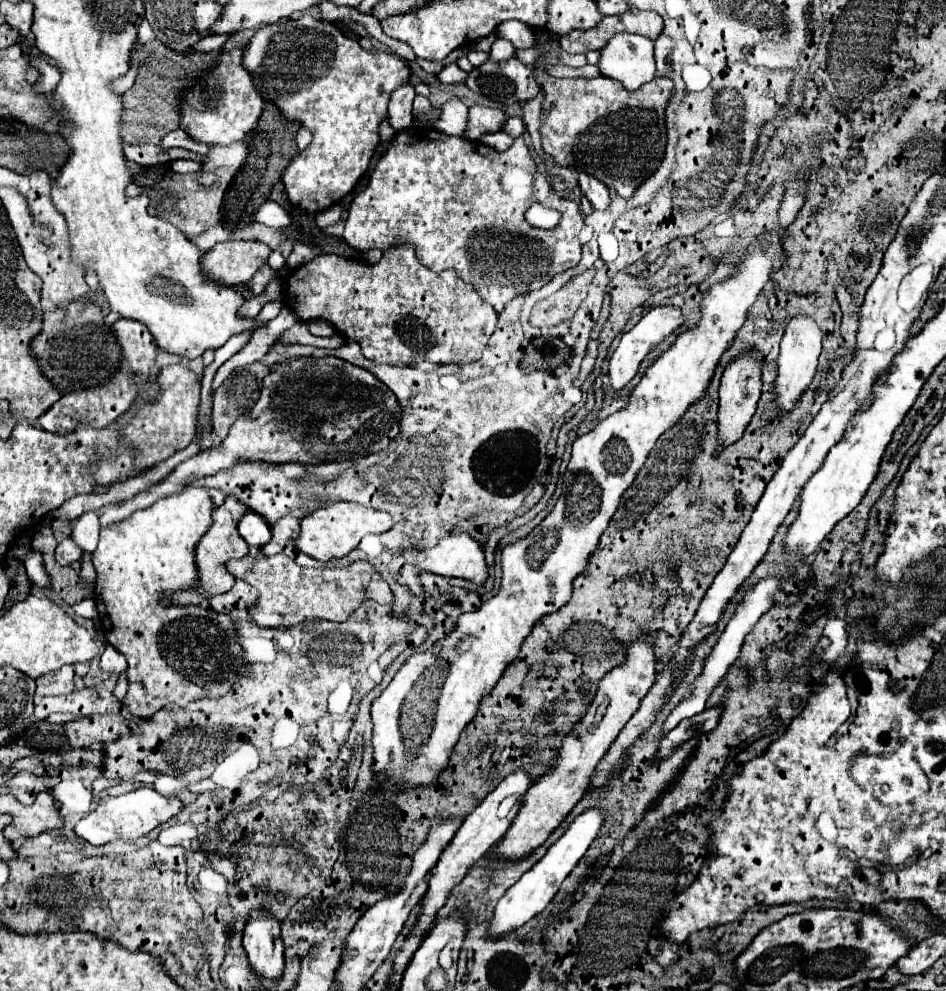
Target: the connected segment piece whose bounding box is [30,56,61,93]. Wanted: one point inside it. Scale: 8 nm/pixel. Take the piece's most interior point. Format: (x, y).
(50, 76)

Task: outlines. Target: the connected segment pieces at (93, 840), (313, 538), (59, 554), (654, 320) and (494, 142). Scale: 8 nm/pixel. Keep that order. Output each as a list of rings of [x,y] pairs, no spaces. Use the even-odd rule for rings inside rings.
[[[137,788],[137,790],[131,790],[123,796],[107,798],[105,802],[101,802],[91,814],[87,814],[83,820],[77,822],[75,834],[81,836],[83,840],[87,840],[89,844],[95,844],[95,846],[107,844],[119,836],[133,840],[133,838],[139,838],[139,836],[151,832],[159,824],[167,822],[179,810],[181,810],[179,800],[167,800],[159,792],[155,792],[153,788]]]
[[[325,502],[301,518],[301,530],[295,538],[295,548],[303,554],[327,562],[331,558],[343,558],[349,554],[365,534],[381,534],[391,528],[391,516],[387,512],[357,504],[357,502]]]
[[[67,536],[59,546],[57,546],[57,552],[55,552],[55,558],[57,558],[57,562],[59,564],[71,564],[71,562],[75,562],[75,560],[79,560],[81,558],[81,548],[73,542],[73,538],[71,536]]]
[[[657,306],[657,308],[651,308],[629,332],[625,332],[609,360],[609,380],[611,380],[611,386],[615,390],[621,390],[625,384],[631,382],[631,378],[637,374],[639,370],[639,364],[641,360],[647,356],[649,348],[657,342],[661,342],[665,336],[669,336],[675,328],[679,328],[683,324],[683,314],[679,308],[675,306]]]
[[[497,132],[497,134],[483,134],[481,138],[479,138],[483,144],[487,144],[487,146],[491,146],[491,148],[495,148],[497,152],[503,152],[503,150],[507,150],[509,146],[511,146],[511,142],[513,142],[513,138],[509,136],[509,134],[503,134],[503,132]]]

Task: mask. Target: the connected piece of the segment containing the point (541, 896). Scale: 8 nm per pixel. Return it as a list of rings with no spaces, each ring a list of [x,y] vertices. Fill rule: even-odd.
[[[601,806],[587,808],[583,814],[579,814],[571,822],[571,826],[565,830],[565,834],[547,850],[547,854],[529,872],[525,872],[513,884],[513,888],[509,888],[509,892],[497,902],[495,916],[493,916],[491,926],[489,926],[489,934],[491,936],[503,936],[503,934],[507,934],[507,932],[511,932],[511,930],[527,924],[535,914],[539,914],[551,902],[551,898],[557,894],[561,882],[569,876],[569,872],[585,856],[587,848],[597,838],[603,822],[605,822],[605,810]]]

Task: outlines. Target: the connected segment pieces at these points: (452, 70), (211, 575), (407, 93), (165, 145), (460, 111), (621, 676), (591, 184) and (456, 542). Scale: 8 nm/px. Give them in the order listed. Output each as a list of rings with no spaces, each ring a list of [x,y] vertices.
[[[449,62],[443,66],[443,70],[439,72],[439,80],[445,84],[455,84],[455,82],[463,82],[467,78],[467,72],[463,72],[457,62]]]
[[[227,496],[225,502],[213,510],[213,524],[209,526],[209,530],[203,534],[203,538],[199,540],[197,548],[195,548],[195,566],[197,566],[197,586],[189,588],[189,590],[173,590],[171,594],[167,594],[163,598],[165,606],[197,606],[203,600],[209,600],[217,594],[223,594],[227,590],[231,590],[231,586],[235,584],[235,578],[225,570],[223,562],[229,558],[243,558],[247,554],[247,546],[245,542],[241,542],[241,536],[237,534],[237,518],[241,518],[241,514],[247,510],[245,504],[241,504],[237,498]]]
[[[406,83],[393,92],[389,100],[389,122],[395,130],[403,130],[413,126],[413,100],[415,97],[414,87]]]
[[[183,130],[169,132],[169,134],[167,134],[167,138],[161,138],[161,142],[159,142],[159,148],[163,148],[163,150],[171,150],[171,148],[177,148],[177,146],[187,148],[187,150],[197,152],[197,154],[205,154],[205,152],[209,150],[209,146],[207,146],[207,144],[199,144],[199,142],[191,140]]]
[[[449,100],[443,104],[443,114],[437,120],[435,128],[439,132],[463,136],[467,130],[467,106],[461,100]]]
[[[641,634],[637,640],[633,640],[627,646],[627,654],[621,666],[615,666],[615,670],[609,670],[601,678],[597,692],[587,708],[587,714],[563,738],[563,746],[549,774],[545,774],[545,778],[539,778],[529,788],[529,794],[525,796],[525,806],[521,806],[521,812],[517,814],[517,818],[509,826],[509,832],[505,834],[505,838],[495,850],[497,858],[501,860],[523,858],[533,848],[541,846],[547,840],[547,836],[561,824],[561,820],[587,792],[587,786],[591,782],[593,770],[597,768],[597,762],[601,762],[603,754],[615,742],[625,722],[629,722],[633,712],[637,712],[637,706],[641,704],[641,698],[645,698],[645,694],[649,692],[649,686],[653,686],[655,676],[657,676],[657,658],[655,658],[653,636]]]
[[[579,172],[579,188],[597,210],[605,210],[609,206],[609,190],[597,178],[593,178],[585,172]]]
[[[451,532],[451,534],[443,536],[437,546],[427,548],[427,550],[411,548],[411,550],[405,550],[403,556],[405,556],[405,560],[409,564],[417,566],[423,572],[431,572],[431,574],[439,574],[439,576],[467,578],[467,580],[473,580],[475,584],[483,584],[487,580],[487,564],[485,564],[481,544],[477,540],[473,540],[469,534],[465,534],[465,532]]]

